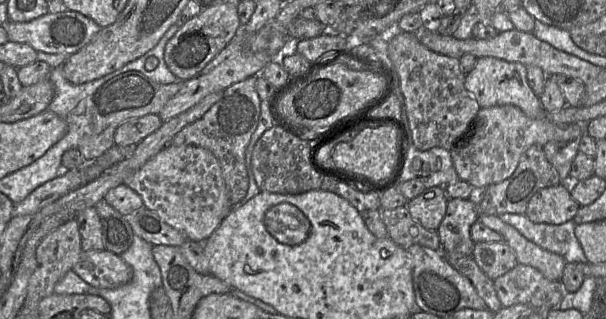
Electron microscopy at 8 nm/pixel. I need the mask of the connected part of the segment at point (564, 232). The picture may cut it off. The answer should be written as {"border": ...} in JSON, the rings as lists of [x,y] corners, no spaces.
{"border":[[[505,213],[499,218],[516,228],[529,241],[562,256],[567,263],[587,263],[583,248],[575,236],[577,224],[574,220],[554,225],[534,223],[525,214]]]}

